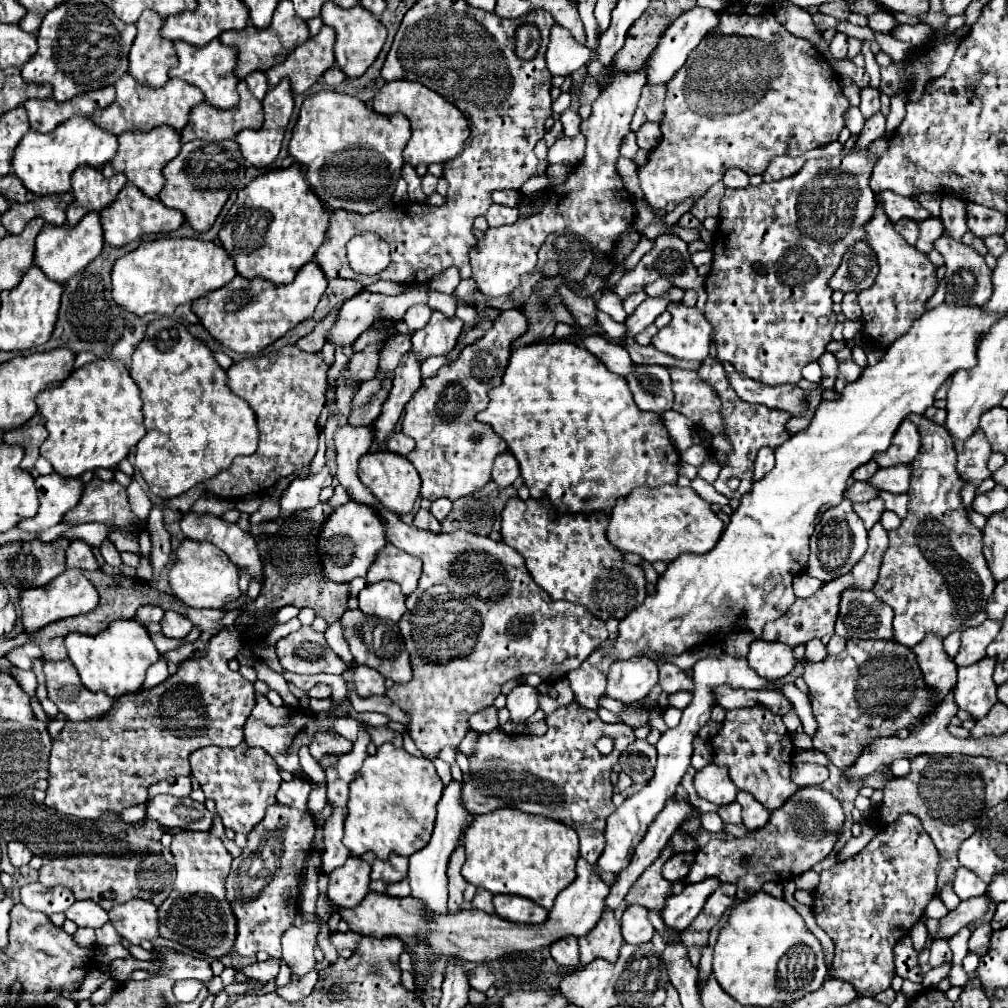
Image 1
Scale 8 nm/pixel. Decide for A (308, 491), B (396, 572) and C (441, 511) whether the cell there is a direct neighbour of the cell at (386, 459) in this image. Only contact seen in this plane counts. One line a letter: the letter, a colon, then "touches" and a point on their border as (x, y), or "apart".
A: apart
B: apart
C: apart

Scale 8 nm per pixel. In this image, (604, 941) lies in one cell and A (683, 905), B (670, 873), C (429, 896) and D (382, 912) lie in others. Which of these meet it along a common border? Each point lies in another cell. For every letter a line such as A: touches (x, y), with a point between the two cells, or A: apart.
A: apart
B: apart
C: apart
D: touches (595, 925)

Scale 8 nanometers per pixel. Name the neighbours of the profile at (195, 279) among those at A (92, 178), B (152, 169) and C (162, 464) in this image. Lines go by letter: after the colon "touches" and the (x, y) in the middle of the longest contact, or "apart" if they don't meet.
A: apart
B: apart
C: touches (168, 316)

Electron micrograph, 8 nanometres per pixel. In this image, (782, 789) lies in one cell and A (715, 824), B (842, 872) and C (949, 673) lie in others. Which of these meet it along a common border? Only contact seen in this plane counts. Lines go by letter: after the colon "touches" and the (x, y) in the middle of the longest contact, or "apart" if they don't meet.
A: apart
B: apart
C: apart

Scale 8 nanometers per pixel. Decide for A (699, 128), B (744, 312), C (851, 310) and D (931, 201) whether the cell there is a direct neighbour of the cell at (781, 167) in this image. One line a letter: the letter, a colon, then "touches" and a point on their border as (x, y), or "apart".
A: touches (779, 155)
B: touches (786, 178)
C: apart
D: apart

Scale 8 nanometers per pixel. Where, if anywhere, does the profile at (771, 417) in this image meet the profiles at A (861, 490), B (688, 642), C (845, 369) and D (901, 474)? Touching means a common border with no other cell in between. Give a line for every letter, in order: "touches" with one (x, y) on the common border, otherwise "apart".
A: apart
B: touches (747, 491)
C: apart
D: apart

